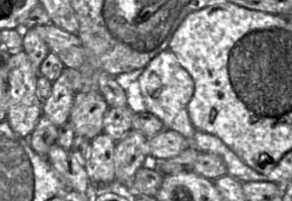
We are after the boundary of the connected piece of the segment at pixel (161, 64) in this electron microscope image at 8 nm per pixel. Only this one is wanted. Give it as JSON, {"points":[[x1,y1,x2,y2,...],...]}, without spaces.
{"points":[[169,49,164,50,156,55,140,72,138,77,138,84,144,111,155,115,159,120,161,120,165,129,178,132,192,143,196,129,189,118,187,105,194,93,194,81,188,71,186,71,180,65,176,55]]}

